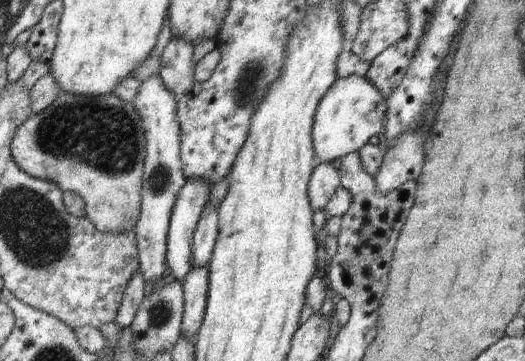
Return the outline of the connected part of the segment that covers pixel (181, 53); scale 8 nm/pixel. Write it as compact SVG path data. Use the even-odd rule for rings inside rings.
M171 36L163 54L159 56L158 74L169 92L176 95L177 100L195 84L193 51L194 44L189 40L183 40L181 36Z

